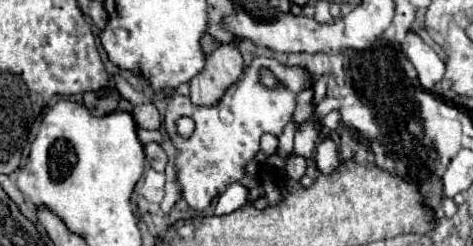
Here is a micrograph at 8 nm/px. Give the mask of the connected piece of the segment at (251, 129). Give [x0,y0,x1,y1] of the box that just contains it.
[164,57,314,211]

